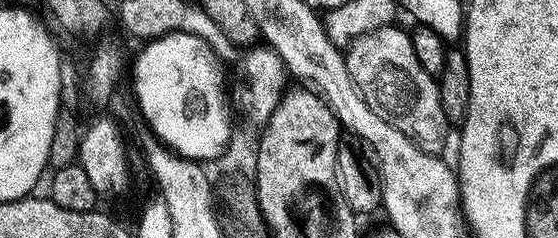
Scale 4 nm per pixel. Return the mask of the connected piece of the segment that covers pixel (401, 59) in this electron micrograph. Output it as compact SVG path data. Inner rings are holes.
M392 25L380 31L374 31L364 39L355 40L345 55L347 71L353 77L357 89L365 97L369 109L373 109L377 117L389 121L389 125L393 125L393 129L400 136L403 134L407 139L416 139L424 147L424 152L442 152L439 150L442 147L444 150L449 139L449 124L445 117L445 109L441 109L439 84L436 76L425 73L424 66L417 59L417 49L413 49L411 35L408 32L398 31L397 28L398 26Z

